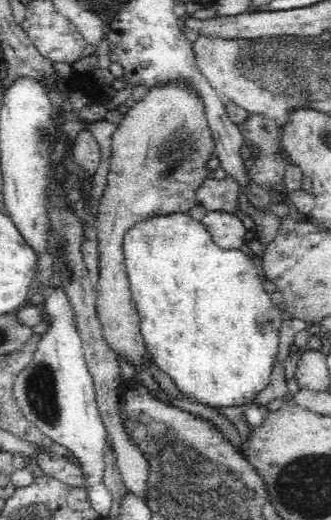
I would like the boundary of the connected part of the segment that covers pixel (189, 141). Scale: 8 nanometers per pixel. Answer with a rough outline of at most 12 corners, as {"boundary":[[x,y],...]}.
{"boundary":[[185,82],[146,90],[112,135],[97,319],[146,369],[124,234],[198,204],[214,143]]}

